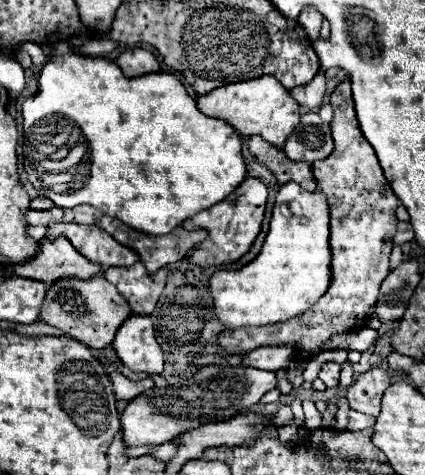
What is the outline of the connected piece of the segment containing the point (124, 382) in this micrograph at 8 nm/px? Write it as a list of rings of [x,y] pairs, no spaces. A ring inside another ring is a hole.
[[[104,357],[102,363],[104,363],[104,367],[106,367],[108,375],[110,375],[110,381],[112,381],[112,385],[114,385],[116,397],[122,399],[122,401],[130,401],[130,399],[134,399],[136,395],[140,395],[140,393],[144,393],[144,391],[148,391],[148,389],[154,387],[154,381],[152,381],[150,377],[140,379],[140,381],[128,379],[126,375],[122,375],[122,373],[116,369],[116,365],[114,365],[108,357]]]

